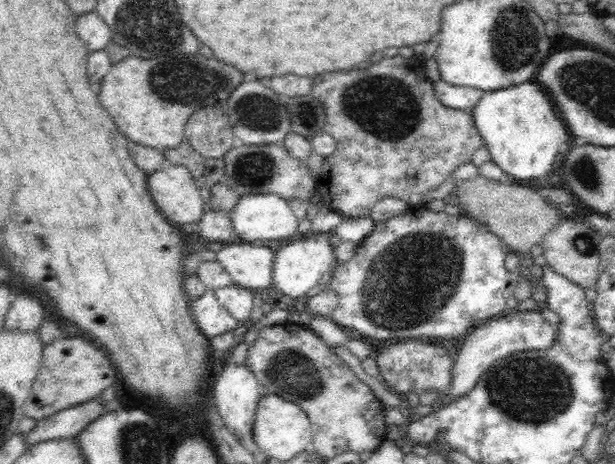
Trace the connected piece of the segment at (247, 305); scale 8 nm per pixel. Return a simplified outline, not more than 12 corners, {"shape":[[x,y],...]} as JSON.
{"shape":[[233,285],[213,290],[238,321],[256,317],[253,293]]}

